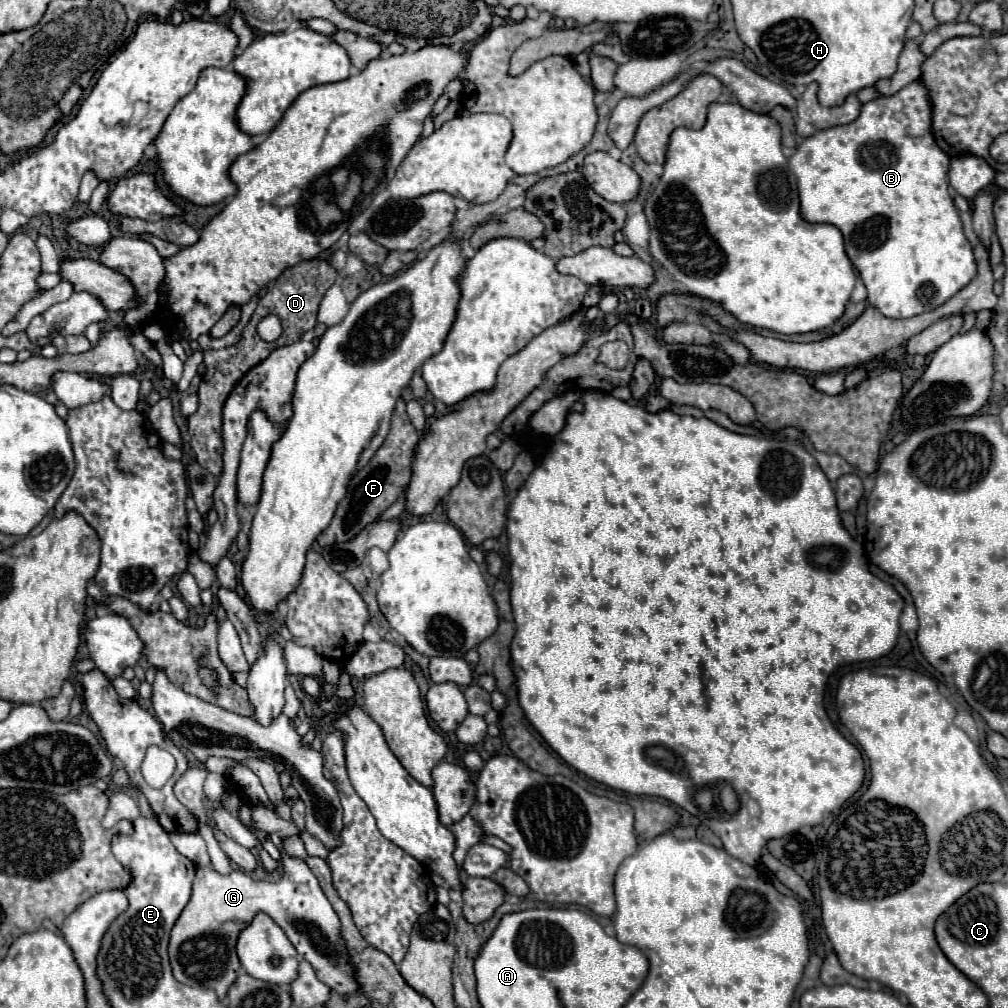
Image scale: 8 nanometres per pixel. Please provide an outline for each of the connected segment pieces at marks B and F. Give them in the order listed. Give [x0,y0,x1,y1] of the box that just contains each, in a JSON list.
[[789,81,977,319],[317,399,419,547]]

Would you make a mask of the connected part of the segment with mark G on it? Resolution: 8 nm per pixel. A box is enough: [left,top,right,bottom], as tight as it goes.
[167,852,357,1001]

